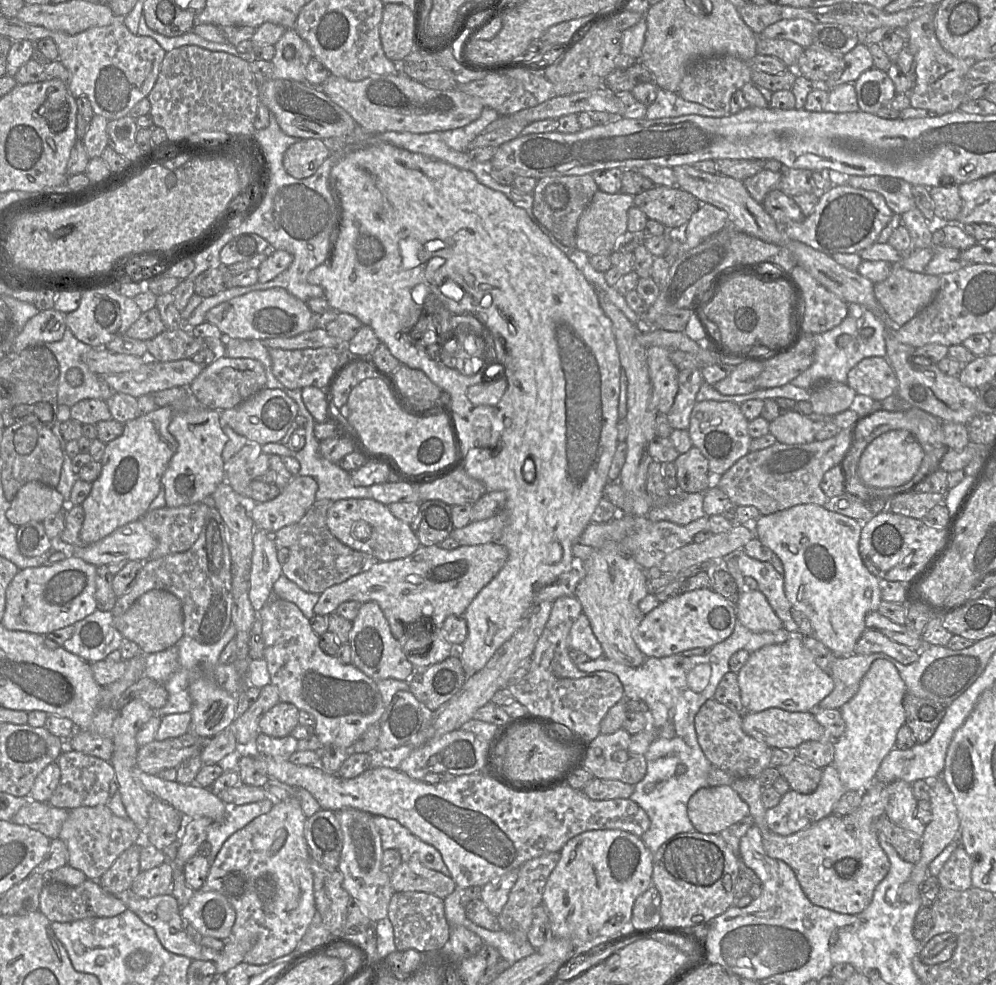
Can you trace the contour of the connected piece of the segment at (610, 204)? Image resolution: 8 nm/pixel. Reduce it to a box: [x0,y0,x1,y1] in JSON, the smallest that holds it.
[576,190,634,255]

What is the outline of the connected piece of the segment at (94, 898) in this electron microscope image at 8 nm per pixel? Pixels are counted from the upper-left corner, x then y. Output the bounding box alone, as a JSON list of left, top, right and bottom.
[39,879,127,922]

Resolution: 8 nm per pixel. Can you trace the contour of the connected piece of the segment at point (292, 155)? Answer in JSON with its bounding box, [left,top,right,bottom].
[283,139,333,179]

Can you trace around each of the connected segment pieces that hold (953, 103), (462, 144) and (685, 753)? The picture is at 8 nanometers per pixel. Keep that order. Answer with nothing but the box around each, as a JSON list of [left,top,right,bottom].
[[902,10,975,115],[441,108,499,152],[577,621,790,854]]

